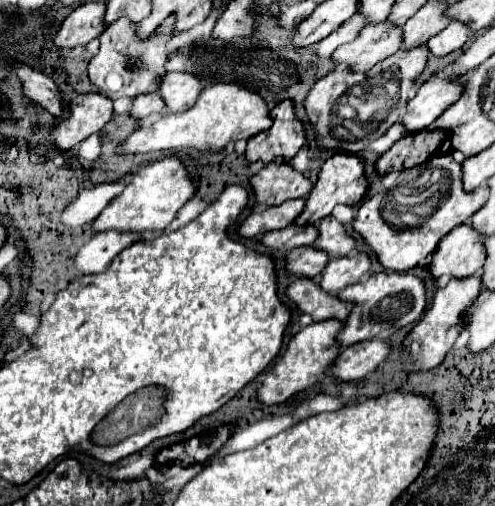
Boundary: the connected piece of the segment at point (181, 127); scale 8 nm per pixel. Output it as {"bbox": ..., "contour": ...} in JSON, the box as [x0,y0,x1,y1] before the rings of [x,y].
{"bbox":[116,83,270,155],"contour":[[[212,83],[208,85],[196,103],[182,113],[160,115],[148,125],[138,127],[124,143],[116,147],[116,155],[136,155],[136,153],[152,153],[152,151],[170,151],[170,149],[194,149],[200,155],[222,151],[228,147],[230,141],[250,139],[270,127],[270,117],[266,109],[266,101],[248,89],[226,85],[226,83]]]}

